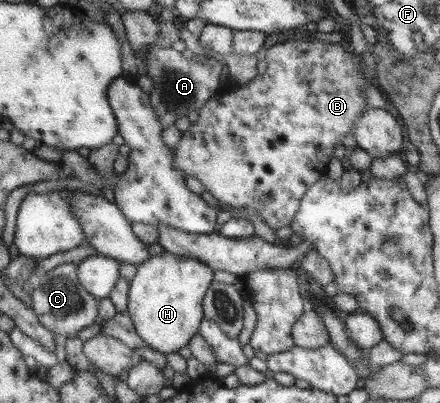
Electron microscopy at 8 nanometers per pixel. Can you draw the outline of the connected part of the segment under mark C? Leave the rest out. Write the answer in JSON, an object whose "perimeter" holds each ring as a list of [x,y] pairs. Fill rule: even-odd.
{"perimeter":[[[74,262],[61,264],[53,270],[33,277],[30,282],[34,285],[31,309],[39,317],[39,322],[51,332],[61,334],[66,338],[75,336],[77,332],[91,326],[99,314],[99,299],[95,298],[78,279],[78,264]]]}

